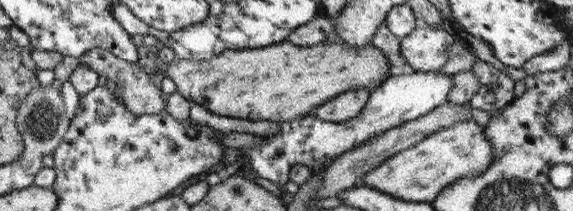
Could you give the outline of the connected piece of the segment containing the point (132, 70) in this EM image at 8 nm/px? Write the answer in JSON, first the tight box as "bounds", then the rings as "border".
{"bounds":[79,49,165,115],"border":[[[89,49],[79,56],[81,64],[91,67],[96,73],[107,73],[112,82],[115,83],[115,95],[120,98],[125,108],[136,115],[157,114],[164,110],[165,99],[159,90],[158,82],[154,76],[149,74],[141,65],[130,63],[103,49]]]}

